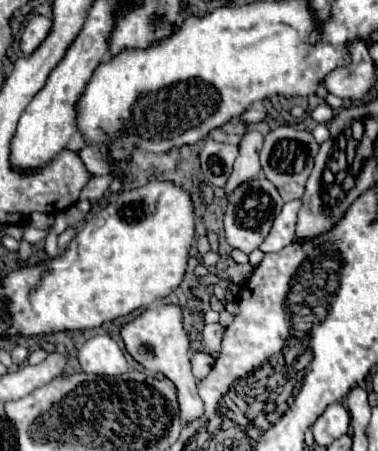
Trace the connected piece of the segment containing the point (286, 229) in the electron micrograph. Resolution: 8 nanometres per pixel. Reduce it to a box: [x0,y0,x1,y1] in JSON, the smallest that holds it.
[259,200,301,252]

